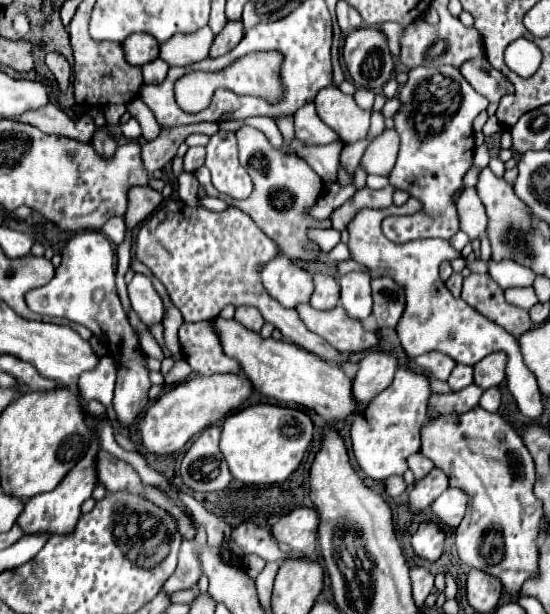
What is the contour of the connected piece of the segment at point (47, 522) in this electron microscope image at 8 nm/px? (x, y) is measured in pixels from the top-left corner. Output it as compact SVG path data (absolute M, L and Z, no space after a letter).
M95 436L85 458L81 462L77 462L77 466L73 470L69 470L69 474L61 480L61 486L57 486L57 490L51 490L49 494L37 494L37 498L27 500L23 514L17 518L17 524L25 530L25 534L35 534L39 530L49 530L51 534L73 532L73 526L77 524L77 520L81 516L81 504L87 498L91 498L95 486L99 484L97 454L99 454L99 438Z

